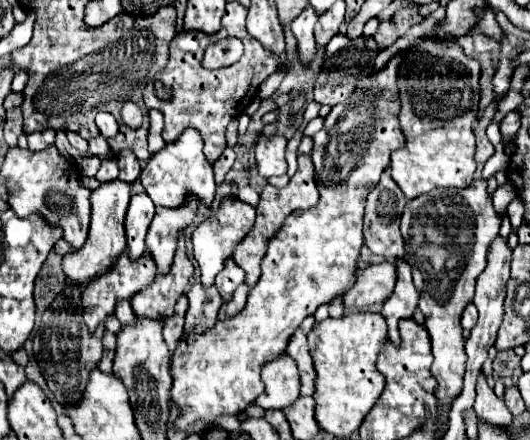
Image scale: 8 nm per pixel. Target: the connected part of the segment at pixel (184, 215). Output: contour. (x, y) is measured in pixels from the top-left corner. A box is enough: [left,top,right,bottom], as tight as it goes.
[146,198,196,274]

